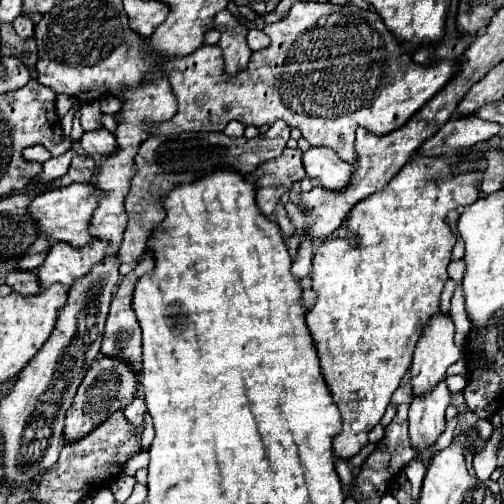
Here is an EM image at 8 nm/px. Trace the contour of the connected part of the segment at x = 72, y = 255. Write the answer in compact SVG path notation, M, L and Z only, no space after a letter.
M91 240L83 248L65 246L63 242L53 244L45 262L37 268L39 284L43 288L49 288L55 282L71 286L77 278L85 276L97 262L101 262L107 246L109 244L101 240Z

